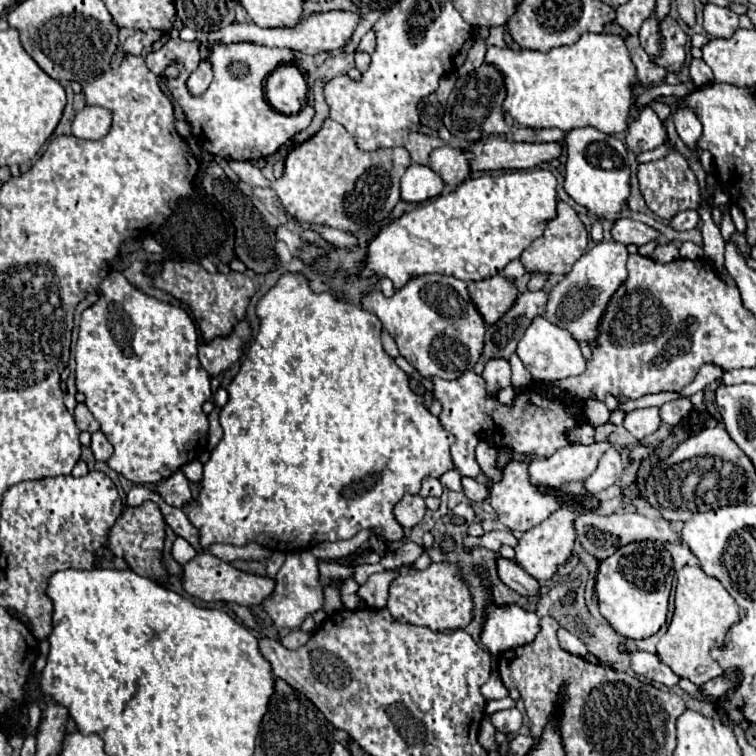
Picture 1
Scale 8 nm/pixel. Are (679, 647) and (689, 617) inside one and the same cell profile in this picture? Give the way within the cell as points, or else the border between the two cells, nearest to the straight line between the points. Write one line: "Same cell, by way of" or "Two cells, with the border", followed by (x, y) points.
Same cell, by way of (682, 629)

